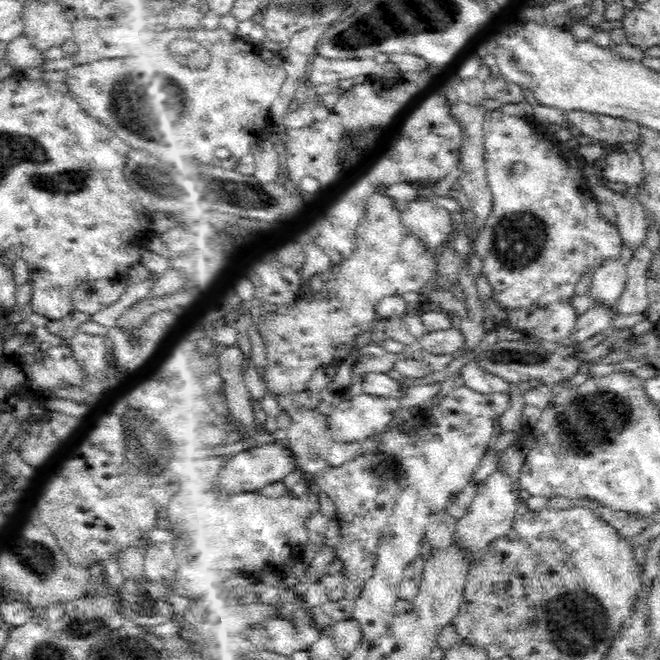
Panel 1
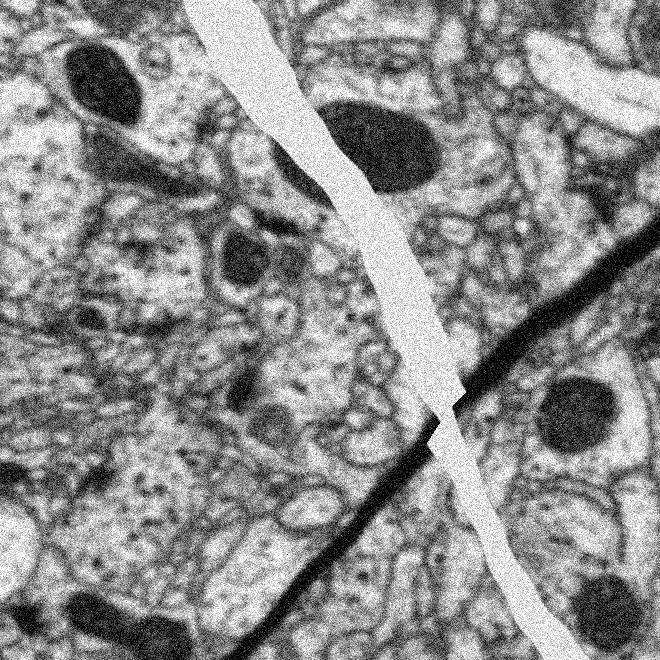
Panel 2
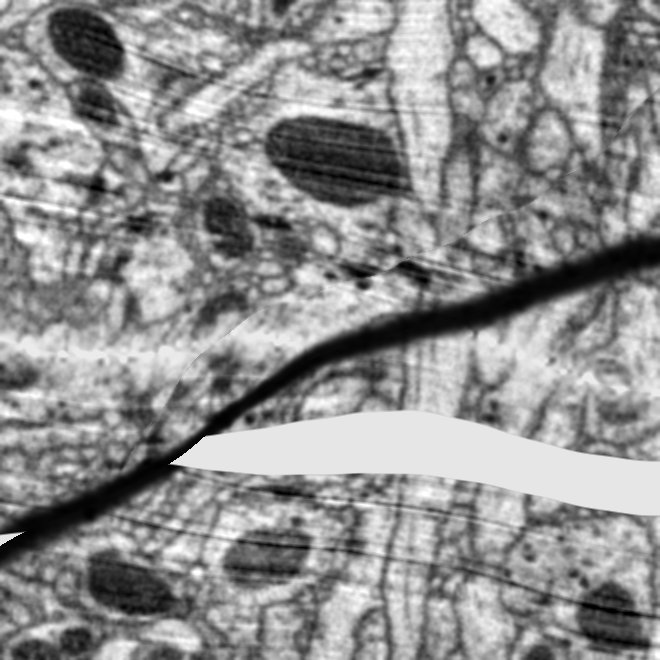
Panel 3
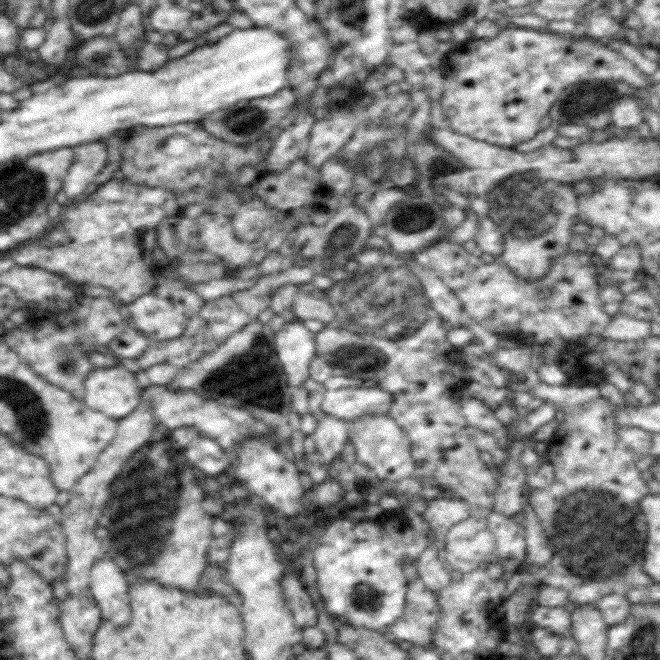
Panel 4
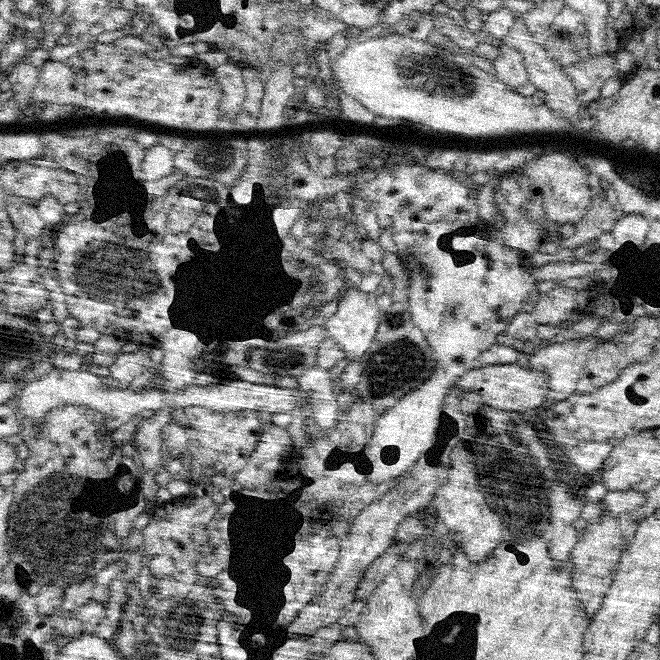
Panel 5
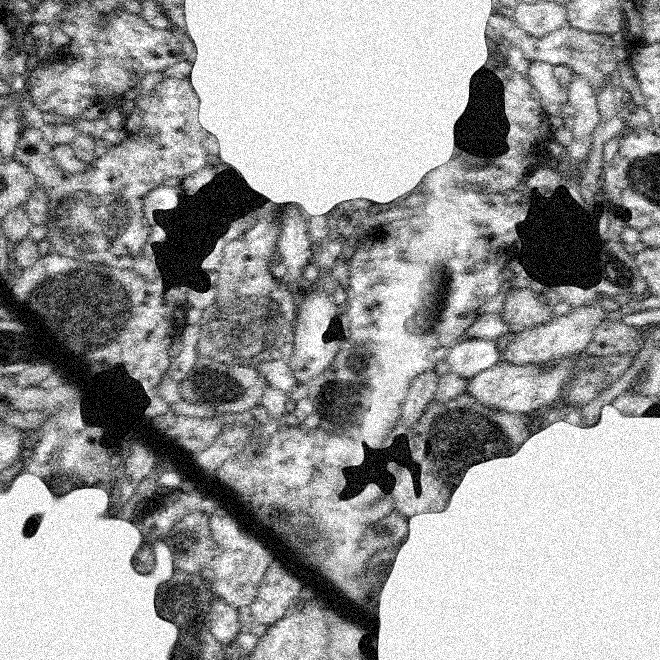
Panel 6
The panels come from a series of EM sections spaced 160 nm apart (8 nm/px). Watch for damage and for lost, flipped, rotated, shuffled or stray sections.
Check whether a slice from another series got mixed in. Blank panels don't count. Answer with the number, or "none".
none

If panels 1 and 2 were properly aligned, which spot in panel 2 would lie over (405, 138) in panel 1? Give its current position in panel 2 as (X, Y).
(438, 160)

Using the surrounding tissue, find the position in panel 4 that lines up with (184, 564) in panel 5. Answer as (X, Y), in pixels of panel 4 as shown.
(475, 570)

